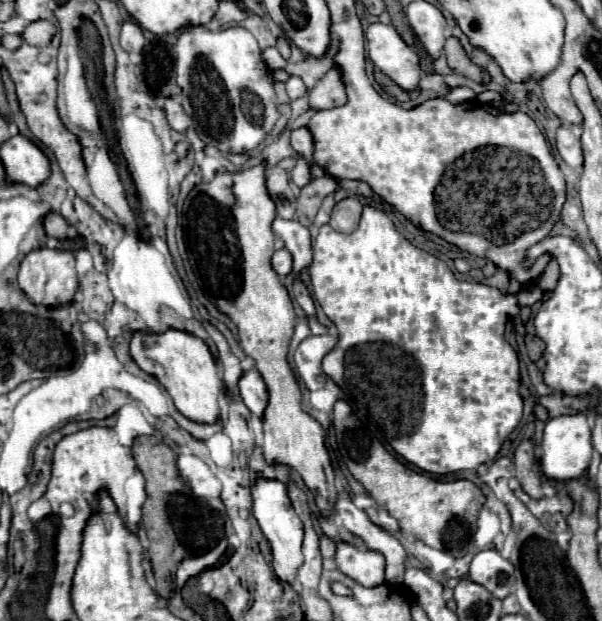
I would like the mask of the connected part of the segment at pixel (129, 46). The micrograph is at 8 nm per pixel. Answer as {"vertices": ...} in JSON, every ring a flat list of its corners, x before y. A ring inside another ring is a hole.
{"vertices":[[125,22,121,28,121,46,125,52,141,52,145,46,143,30,135,22]]}

